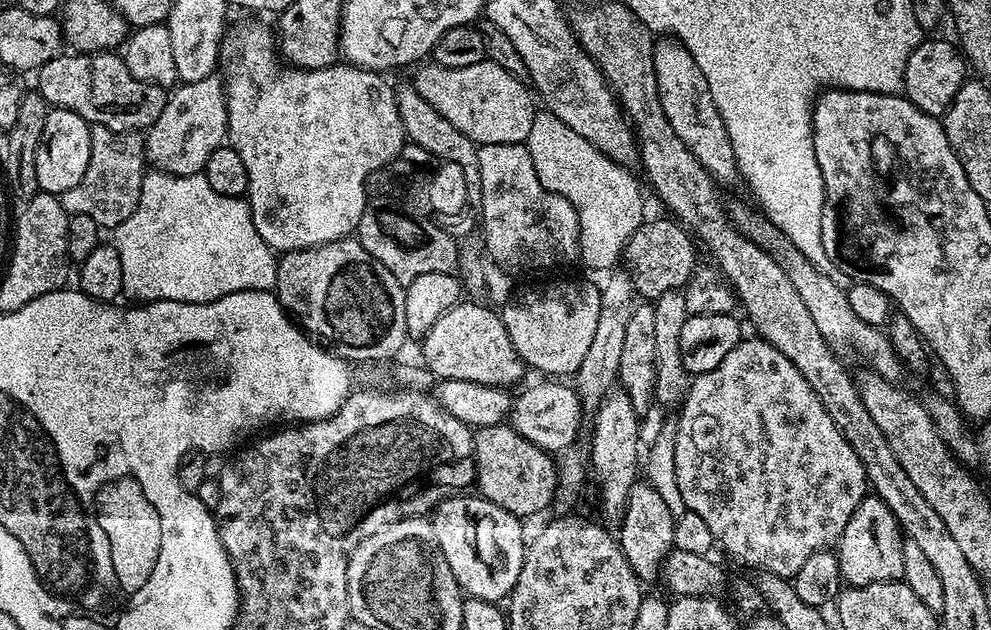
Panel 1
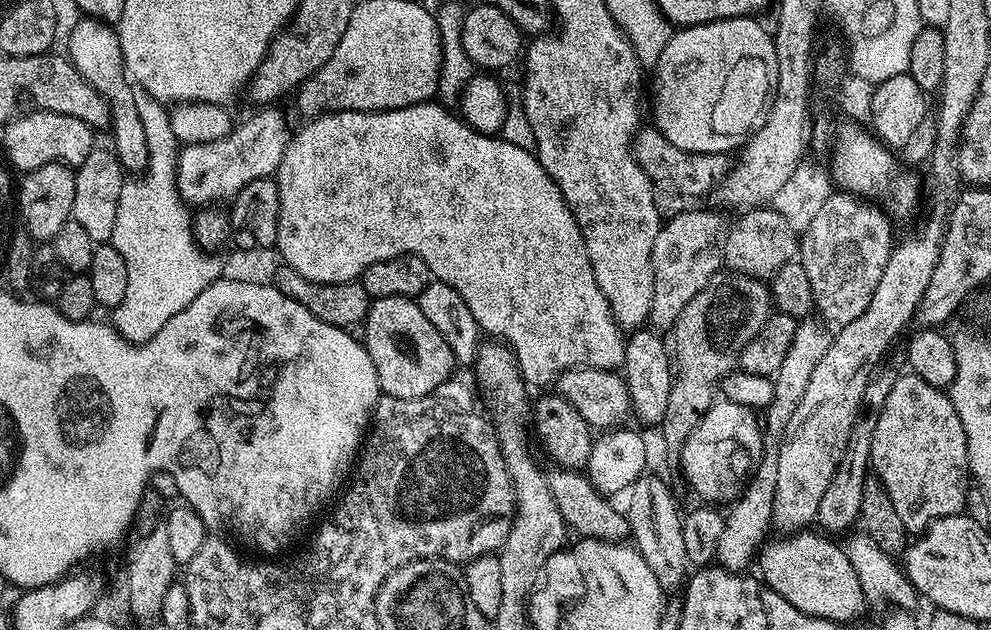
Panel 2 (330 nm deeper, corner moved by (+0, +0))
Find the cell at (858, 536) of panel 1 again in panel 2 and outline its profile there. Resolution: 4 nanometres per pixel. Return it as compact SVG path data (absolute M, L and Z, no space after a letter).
M897 375L890 390L890 398L886 398L882 414L878 414L878 426L874 426L870 468L884 484L886 494L890 496L909 533L923 533L924 529L936 520L961 515L970 487L968 447L966 430L962 430L962 418L958 418L958 410L954 410L951 395L947 391L930 386L930 382L922 382L922 378L917 376Z

